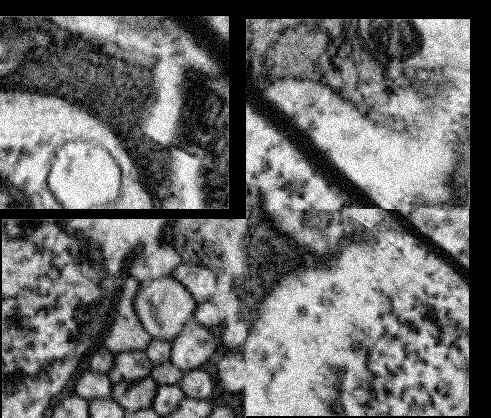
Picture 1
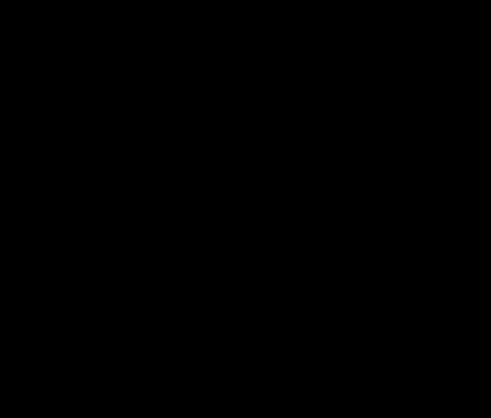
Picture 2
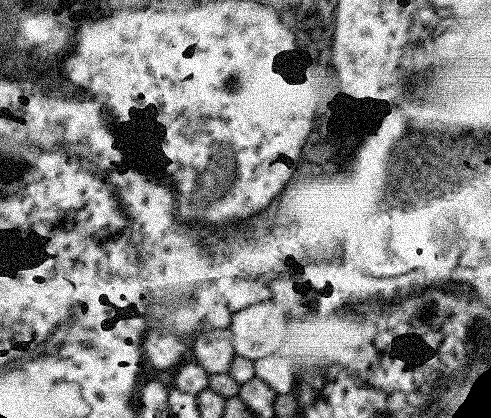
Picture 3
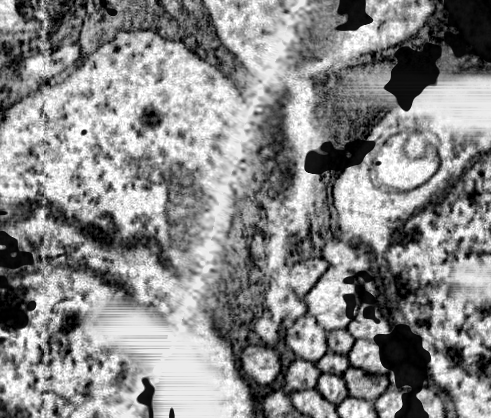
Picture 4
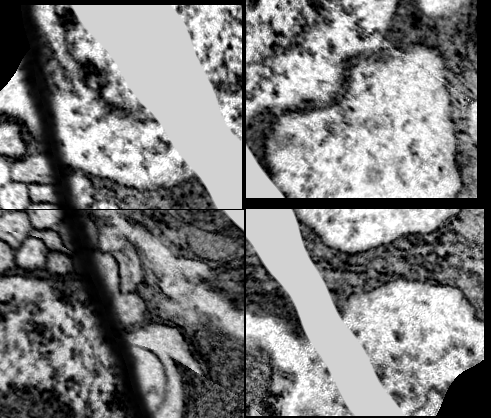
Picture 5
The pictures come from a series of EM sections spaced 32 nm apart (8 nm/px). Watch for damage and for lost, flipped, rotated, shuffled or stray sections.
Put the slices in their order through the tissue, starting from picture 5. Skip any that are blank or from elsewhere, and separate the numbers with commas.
5, 1, 3, 4

